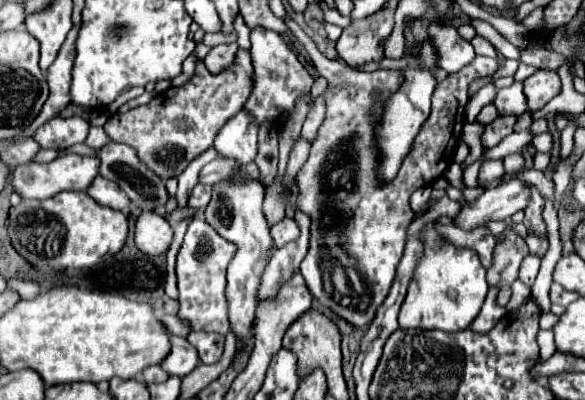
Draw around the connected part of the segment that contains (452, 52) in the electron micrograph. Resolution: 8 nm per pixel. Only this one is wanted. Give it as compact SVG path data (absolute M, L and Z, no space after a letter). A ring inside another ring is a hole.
M432 24L430 36L432 36L432 42L440 56L438 68L446 70L448 74L462 70L464 66L468 66L468 62L472 62L472 58L476 58L474 46L470 42L462 40L454 26Z

